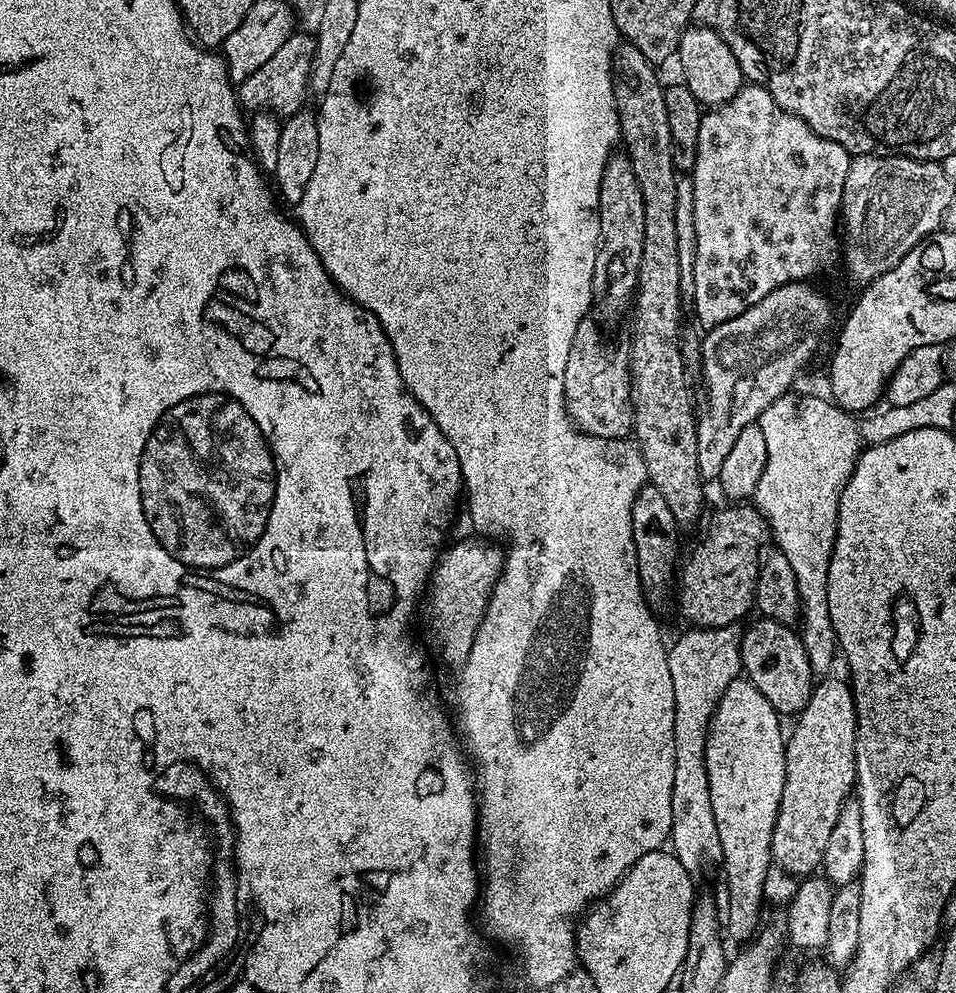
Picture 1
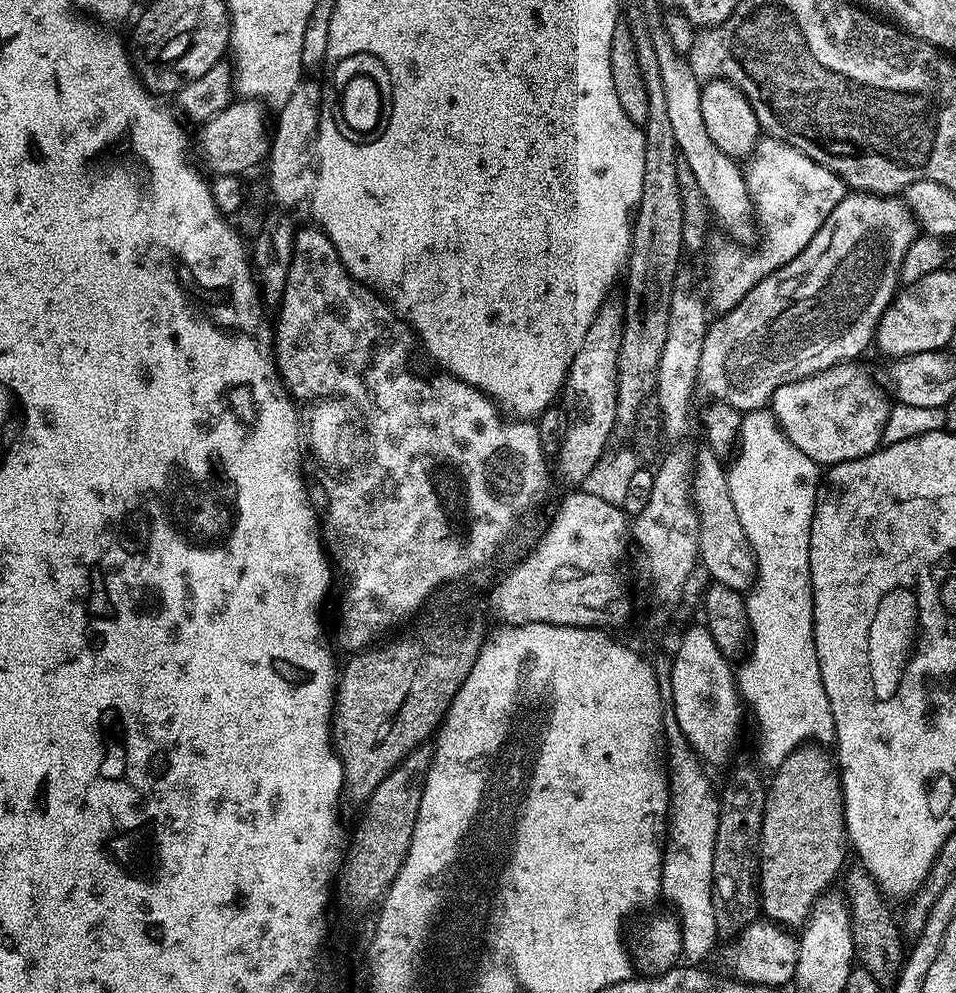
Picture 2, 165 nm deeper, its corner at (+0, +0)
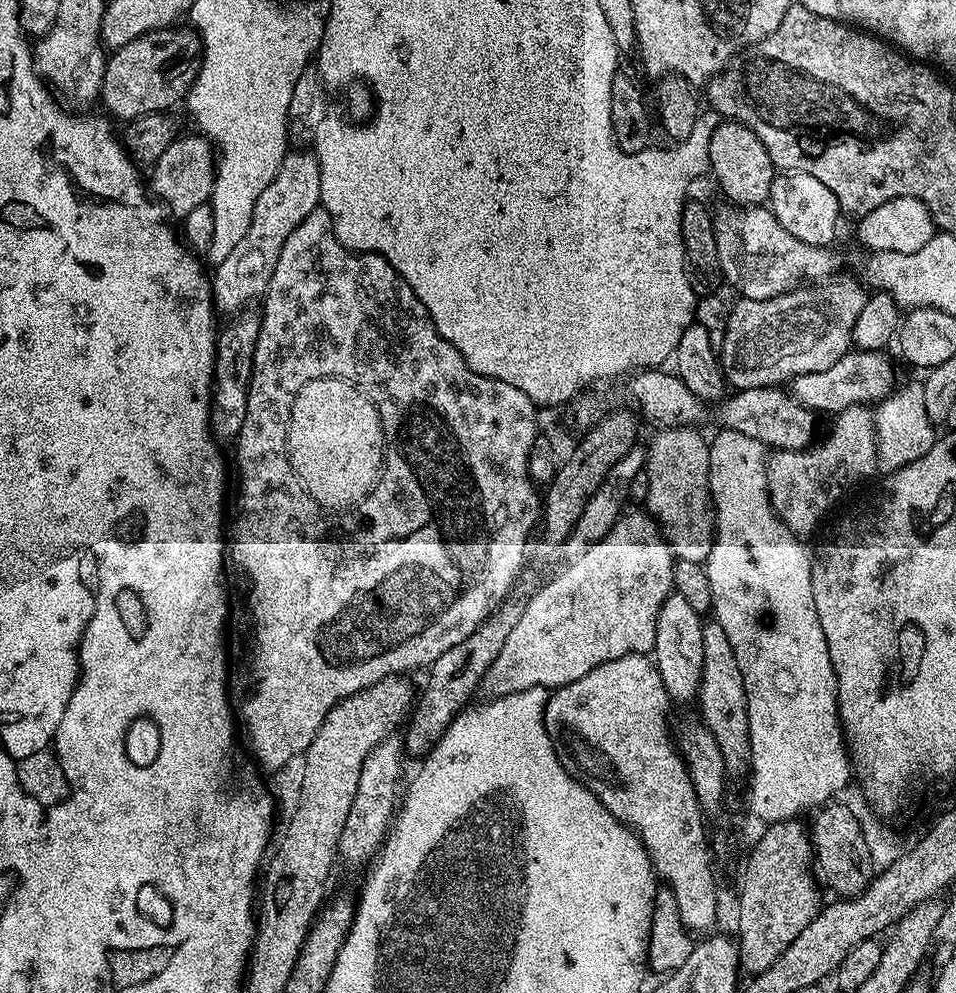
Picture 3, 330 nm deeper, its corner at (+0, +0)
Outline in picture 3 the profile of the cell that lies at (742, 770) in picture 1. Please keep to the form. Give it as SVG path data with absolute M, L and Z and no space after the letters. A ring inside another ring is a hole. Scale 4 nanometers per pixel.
M675 594L668 596L662 610L658 610L656 641L652 647L652 652L654 653L658 674L662 674L662 682L673 701L695 701L697 699L700 690L700 675L702 674L702 630L704 626L705 621L702 619L701 613L696 612L694 606L687 604L686 598L681 596Z

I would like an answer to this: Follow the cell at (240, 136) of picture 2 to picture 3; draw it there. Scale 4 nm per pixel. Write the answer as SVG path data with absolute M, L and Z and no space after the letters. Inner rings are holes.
M181 135L172 140L170 146L166 146L166 150L162 150L162 154L150 168L150 172L152 172L151 195L161 205L168 204L169 210L177 218L188 216L190 210L194 210L194 206L209 203L212 199L212 187L216 181L217 157L214 155L214 145L207 136L195 135Z

